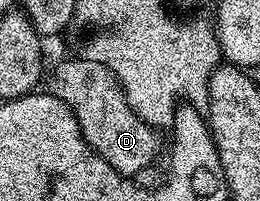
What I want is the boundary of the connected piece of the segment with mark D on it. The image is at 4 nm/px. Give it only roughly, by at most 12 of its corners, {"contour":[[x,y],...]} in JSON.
{"contour":[[64,60],[51,95],[114,170],[157,163],[161,133],[93,60]]}

